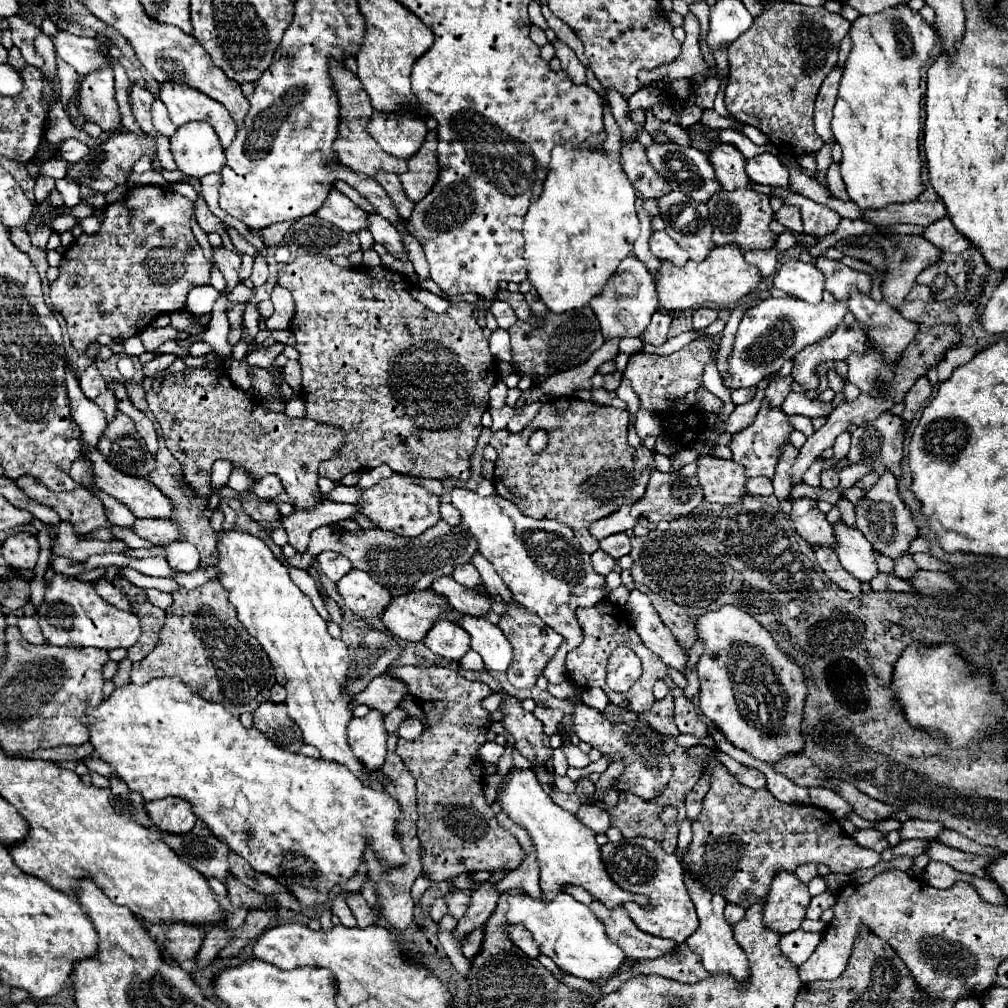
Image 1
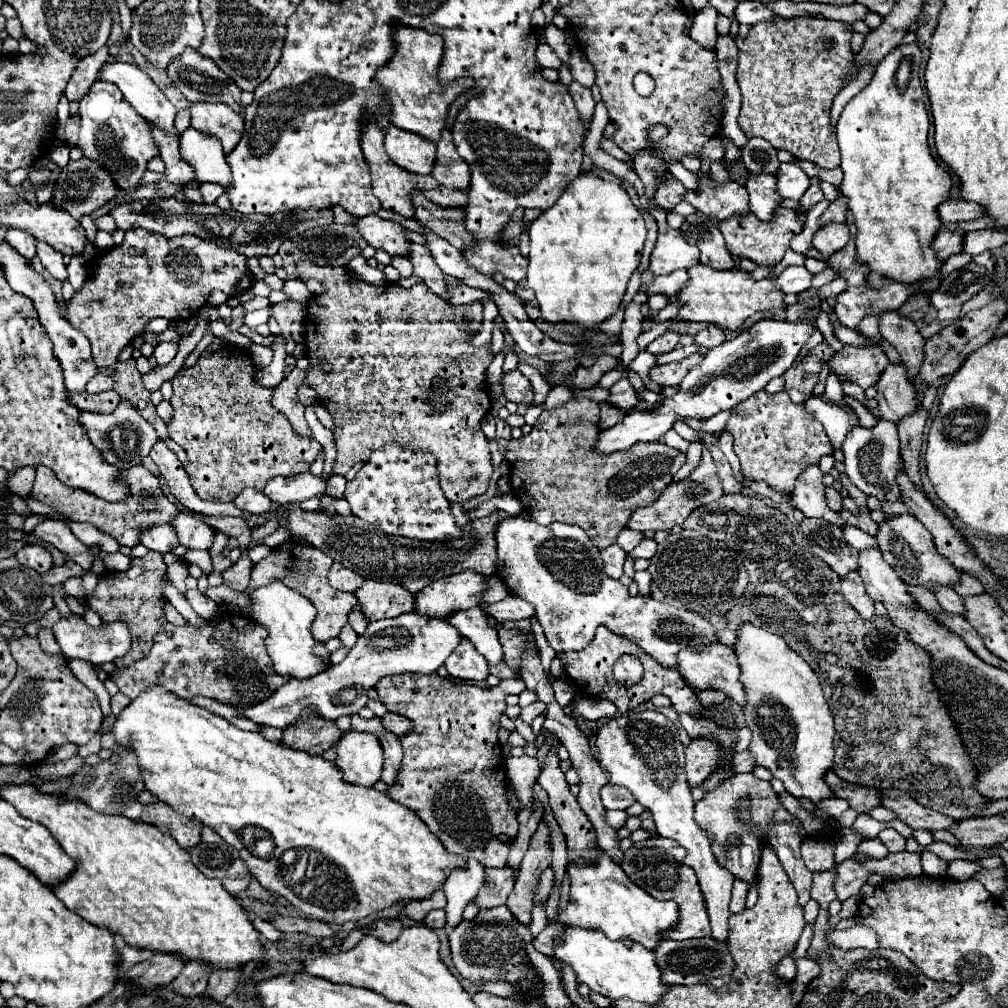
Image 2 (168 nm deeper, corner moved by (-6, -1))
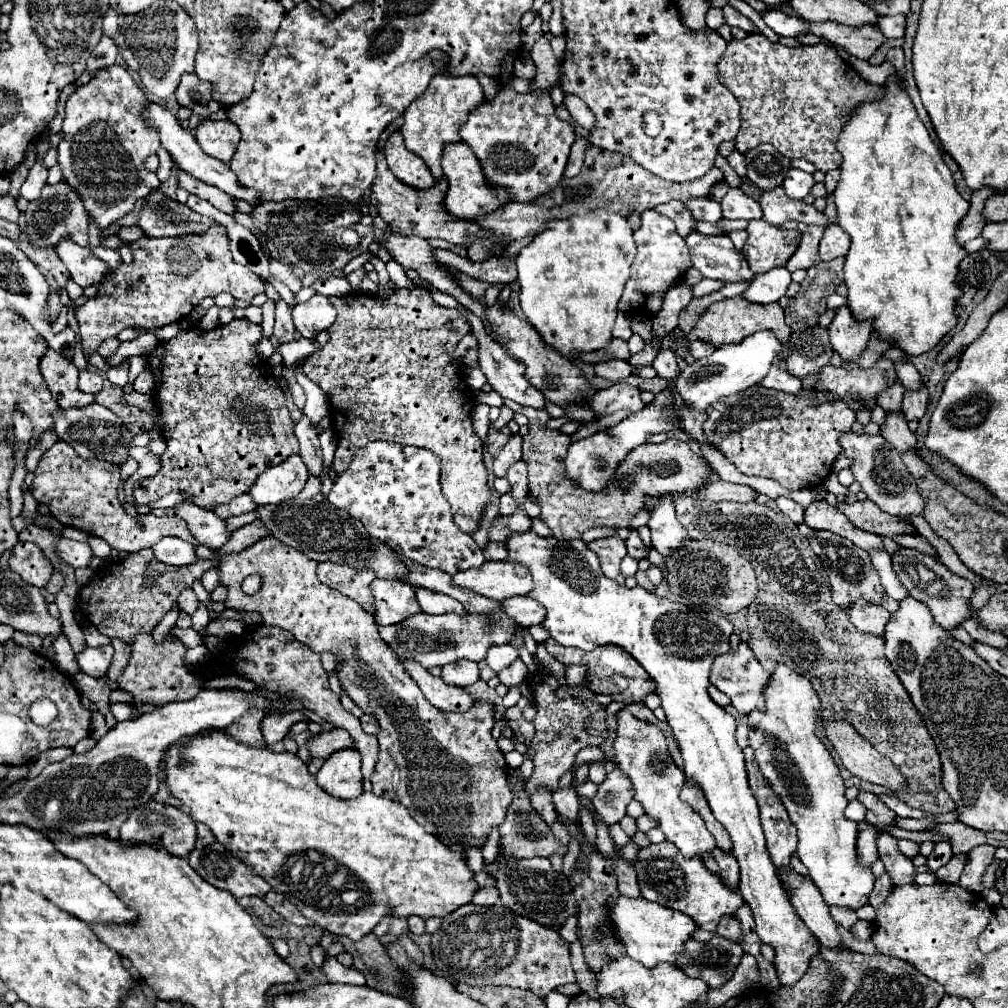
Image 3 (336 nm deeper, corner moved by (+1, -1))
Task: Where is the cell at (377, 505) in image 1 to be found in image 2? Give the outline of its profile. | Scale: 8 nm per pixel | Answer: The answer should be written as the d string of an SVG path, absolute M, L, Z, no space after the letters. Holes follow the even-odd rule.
M385 445L377 449L355 475L355 479L347 483L345 499L349 501L353 515L389 535L437 541L445 537L457 537L461 531L451 515L449 501L439 487L435 457L423 451L401 449L397 445Z

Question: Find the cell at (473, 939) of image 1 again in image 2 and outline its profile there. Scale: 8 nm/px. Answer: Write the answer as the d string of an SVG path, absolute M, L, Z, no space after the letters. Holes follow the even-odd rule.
M505 905L493 909L481 909L473 921L461 921L451 933L451 955L453 965L461 973L461 977L481 985L483 981L509 981L517 983L521 977L533 977L529 963L521 963L527 953L525 945L533 941L529 929L511 917Z

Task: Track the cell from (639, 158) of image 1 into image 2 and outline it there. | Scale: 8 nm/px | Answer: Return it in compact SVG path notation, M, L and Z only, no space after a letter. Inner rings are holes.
M665 173L665 177L661 179L659 187L657 187L657 193L655 193L655 203L669 211L673 209L681 199L683 199L683 193L685 193L685 187L681 181L677 181L673 175Z

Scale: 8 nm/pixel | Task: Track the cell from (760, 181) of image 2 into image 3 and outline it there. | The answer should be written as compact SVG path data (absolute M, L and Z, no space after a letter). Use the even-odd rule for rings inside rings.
M782 187L764 191L760 197L760 205L764 211L764 219L770 225L782 225L784 221L792 219L806 225L820 225L820 227L830 225L826 215L818 211L812 203L806 203L804 199L790 199Z

